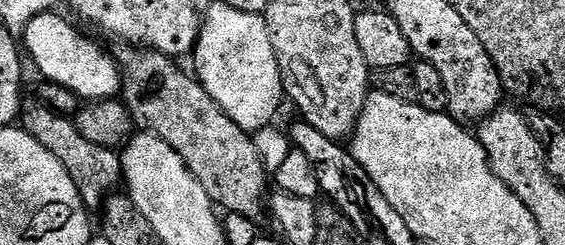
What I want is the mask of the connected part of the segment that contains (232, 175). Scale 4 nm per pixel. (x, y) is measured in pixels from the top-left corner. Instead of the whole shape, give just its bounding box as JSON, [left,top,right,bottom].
[118,48,270,219]

